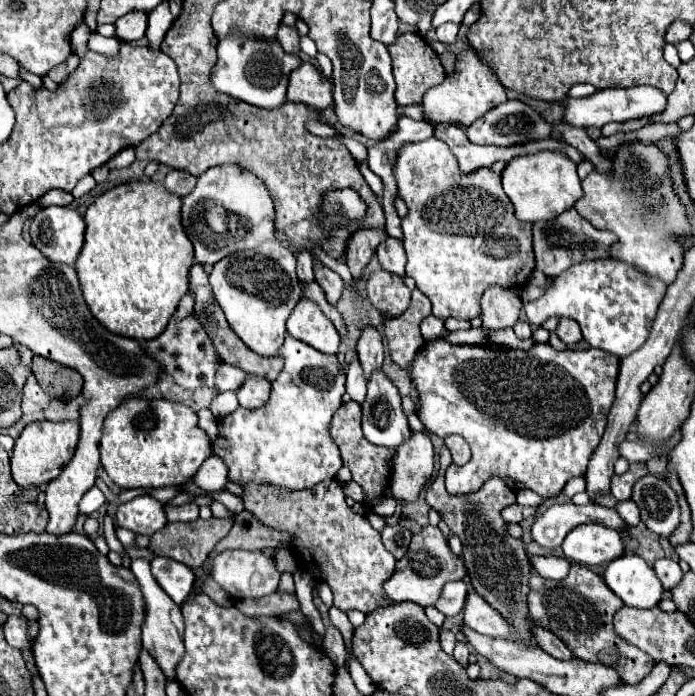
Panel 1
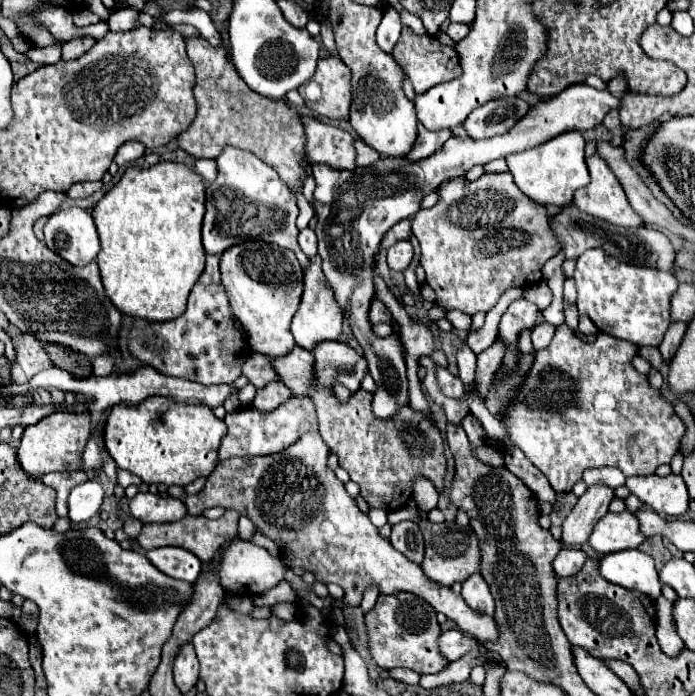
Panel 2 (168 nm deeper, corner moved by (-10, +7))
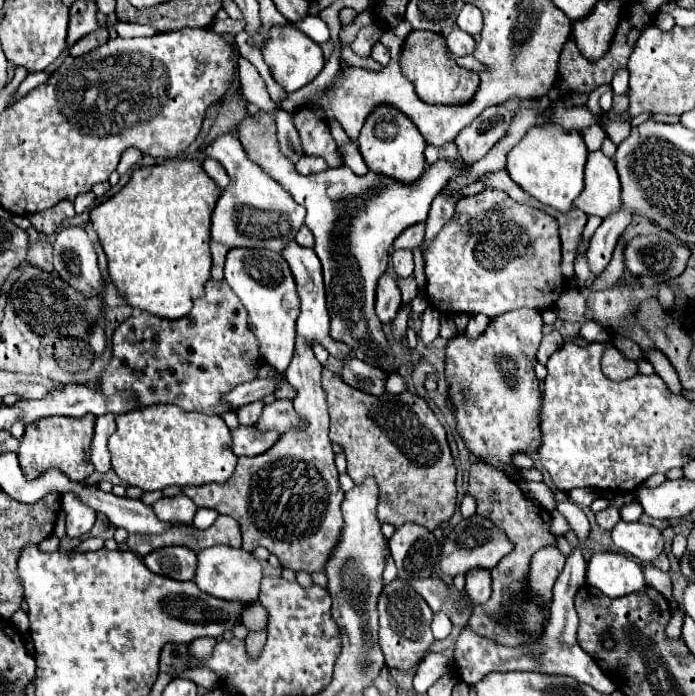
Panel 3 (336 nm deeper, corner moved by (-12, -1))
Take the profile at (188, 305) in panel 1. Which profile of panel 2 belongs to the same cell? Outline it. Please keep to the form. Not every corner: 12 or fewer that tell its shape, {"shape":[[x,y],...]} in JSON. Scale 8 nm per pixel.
{"shape":[[206,255],[200,283],[220,283],[218,255]]}

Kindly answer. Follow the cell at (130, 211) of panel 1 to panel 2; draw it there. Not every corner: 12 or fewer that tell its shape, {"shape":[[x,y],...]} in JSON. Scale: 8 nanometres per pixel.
{"shape":[[128,167],[92,211],[126,315],[170,321],[204,269],[204,181]]}

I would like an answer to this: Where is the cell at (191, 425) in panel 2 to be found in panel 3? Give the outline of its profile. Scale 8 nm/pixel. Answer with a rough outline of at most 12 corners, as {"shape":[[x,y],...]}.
{"shape":[[154,405],[116,417],[126,485],[224,483],[238,457],[220,415]]}

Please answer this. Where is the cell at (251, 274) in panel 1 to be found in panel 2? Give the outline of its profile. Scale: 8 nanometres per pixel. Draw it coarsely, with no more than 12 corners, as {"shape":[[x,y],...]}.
{"shape":[[264,241],[222,253],[220,273],[250,347],[296,345],[304,271]]}

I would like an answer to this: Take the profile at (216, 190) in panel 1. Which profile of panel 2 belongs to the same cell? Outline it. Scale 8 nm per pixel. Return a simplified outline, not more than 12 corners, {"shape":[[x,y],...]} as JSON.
{"shape":[[226,147],[206,187],[202,239],[298,247],[296,197],[254,153]]}

